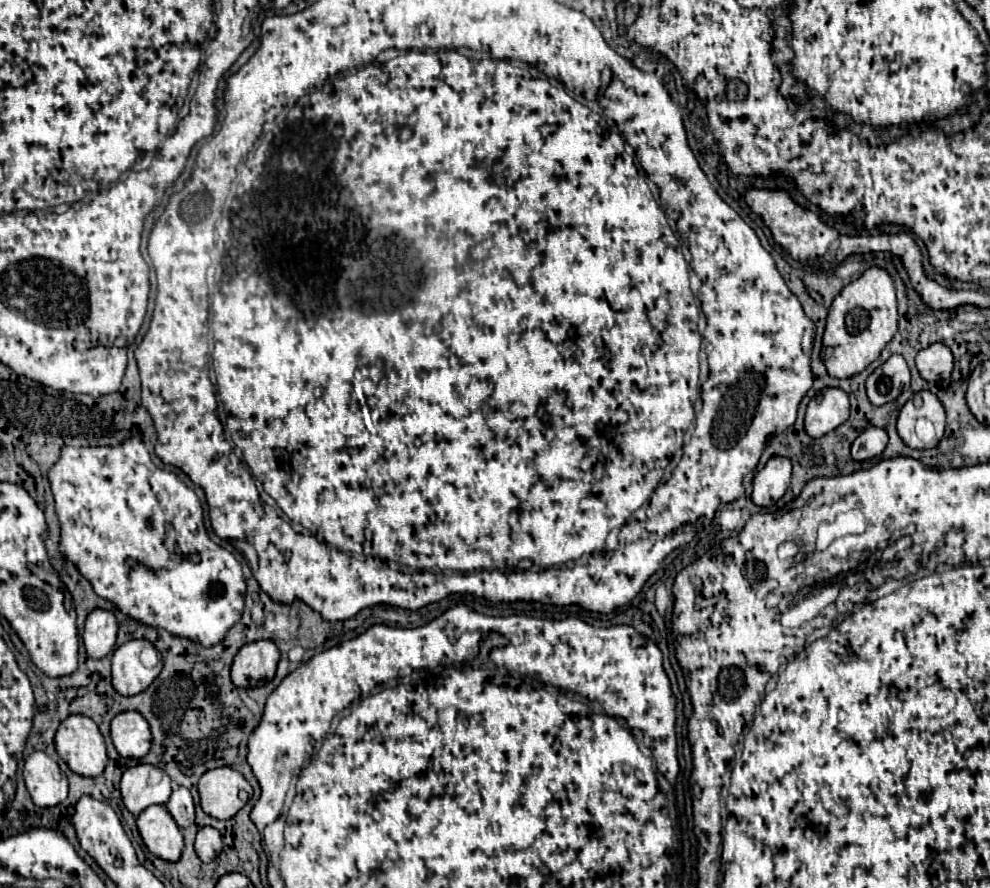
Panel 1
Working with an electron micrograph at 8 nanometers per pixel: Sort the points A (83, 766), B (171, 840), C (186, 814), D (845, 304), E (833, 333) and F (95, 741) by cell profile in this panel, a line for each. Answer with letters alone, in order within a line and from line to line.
A F
B
C
D E

